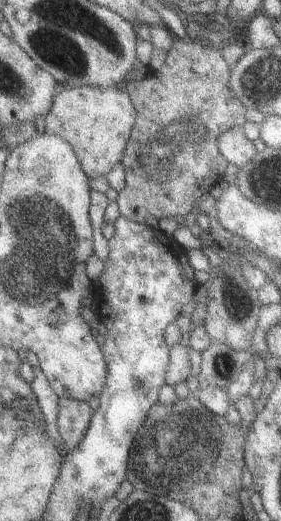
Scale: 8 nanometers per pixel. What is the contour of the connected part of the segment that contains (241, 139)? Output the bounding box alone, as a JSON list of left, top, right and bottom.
[216,126,257,167]

